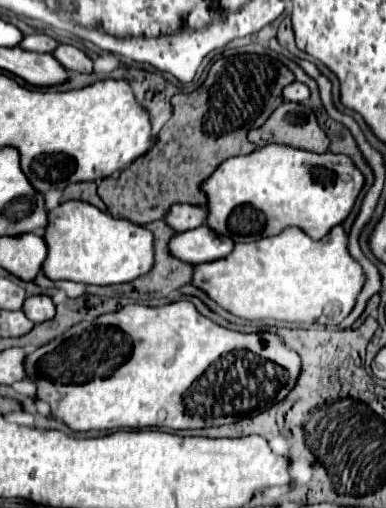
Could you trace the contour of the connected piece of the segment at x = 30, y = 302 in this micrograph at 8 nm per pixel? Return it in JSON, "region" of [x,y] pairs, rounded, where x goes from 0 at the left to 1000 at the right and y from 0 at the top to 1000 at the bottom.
{"region":[[[78,583],[67,587],[57,614],[73,622],[73,630],[104,638],[104,634],[135,630],[145,618],[145,606],[124,583]]]}

